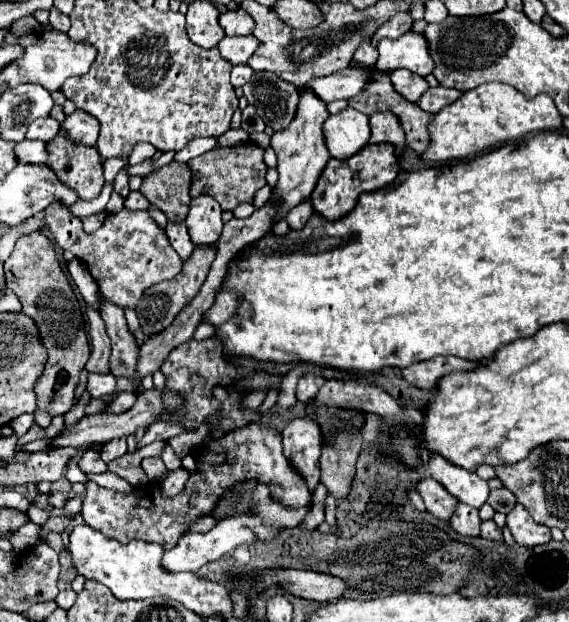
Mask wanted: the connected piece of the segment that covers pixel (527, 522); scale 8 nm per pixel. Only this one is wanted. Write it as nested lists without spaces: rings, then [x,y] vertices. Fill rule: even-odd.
[[[515,505],[515,509],[507,515],[507,527],[515,537],[515,541],[523,547],[545,545],[551,541],[549,529],[545,529],[543,525],[537,525],[523,505]]]

